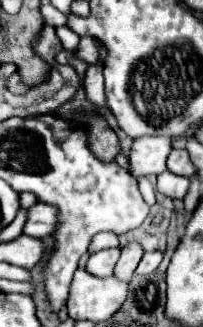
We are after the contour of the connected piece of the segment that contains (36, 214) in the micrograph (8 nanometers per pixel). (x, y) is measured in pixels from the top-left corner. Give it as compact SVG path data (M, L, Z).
M35 204L29 208L29 220L25 224L25 234L37 238L51 238L59 226L59 210L51 204Z

